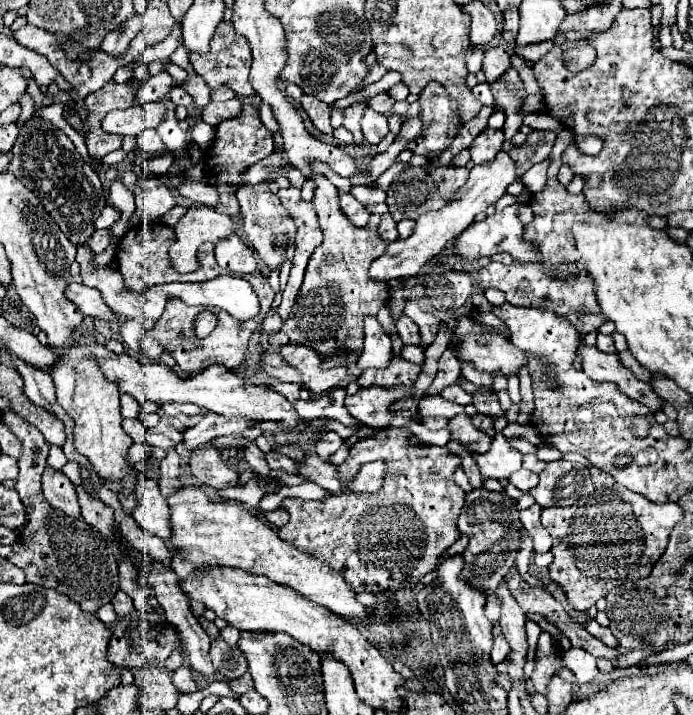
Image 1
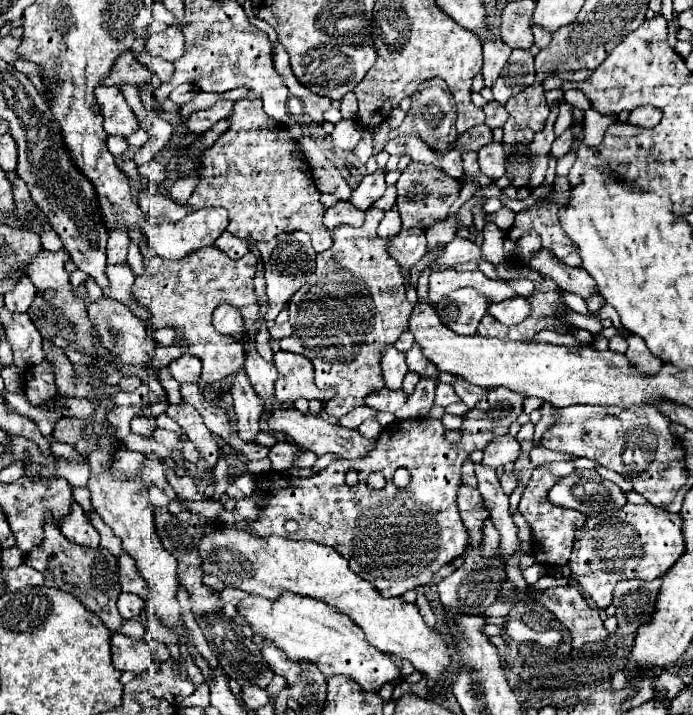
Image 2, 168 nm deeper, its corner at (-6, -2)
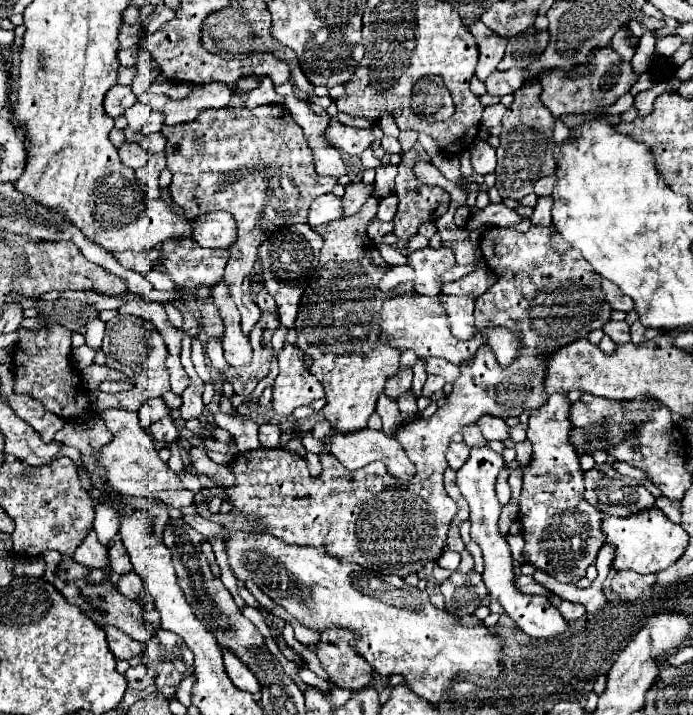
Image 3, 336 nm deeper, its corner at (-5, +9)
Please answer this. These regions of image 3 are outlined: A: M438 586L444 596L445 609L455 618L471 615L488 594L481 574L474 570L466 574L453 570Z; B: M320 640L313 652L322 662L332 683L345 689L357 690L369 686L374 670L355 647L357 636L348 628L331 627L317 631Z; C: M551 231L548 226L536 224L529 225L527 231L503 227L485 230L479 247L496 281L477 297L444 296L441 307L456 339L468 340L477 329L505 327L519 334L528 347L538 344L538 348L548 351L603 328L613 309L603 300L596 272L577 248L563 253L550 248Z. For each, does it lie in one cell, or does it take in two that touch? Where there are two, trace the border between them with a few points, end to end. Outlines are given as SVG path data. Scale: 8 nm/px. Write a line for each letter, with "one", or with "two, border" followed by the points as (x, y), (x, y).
A: one
B: one
C: two, border (475, 297), (473, 314), (474, 324), (477, 328)

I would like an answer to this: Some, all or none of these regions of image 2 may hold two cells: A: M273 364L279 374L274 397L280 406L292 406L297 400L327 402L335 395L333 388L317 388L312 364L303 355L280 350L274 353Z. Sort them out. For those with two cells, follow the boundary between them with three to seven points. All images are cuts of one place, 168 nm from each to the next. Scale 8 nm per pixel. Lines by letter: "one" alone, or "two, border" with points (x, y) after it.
A: one

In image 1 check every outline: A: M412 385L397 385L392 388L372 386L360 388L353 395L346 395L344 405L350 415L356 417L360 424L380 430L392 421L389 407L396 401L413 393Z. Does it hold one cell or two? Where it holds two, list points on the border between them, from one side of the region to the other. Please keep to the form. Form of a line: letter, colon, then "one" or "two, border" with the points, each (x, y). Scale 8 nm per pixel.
A: one

